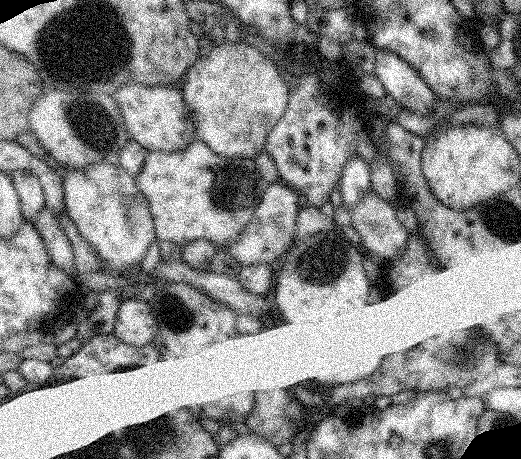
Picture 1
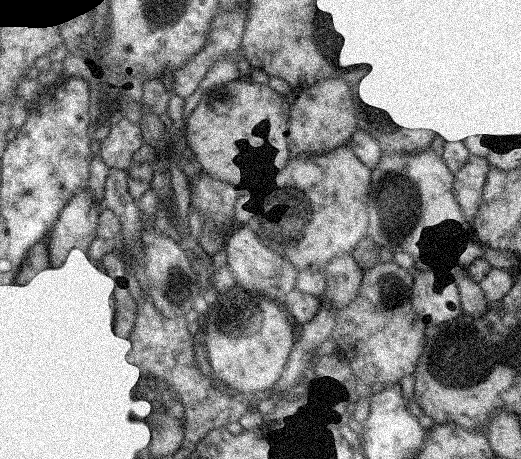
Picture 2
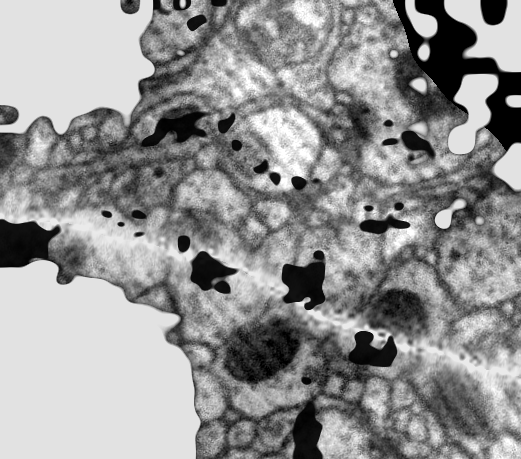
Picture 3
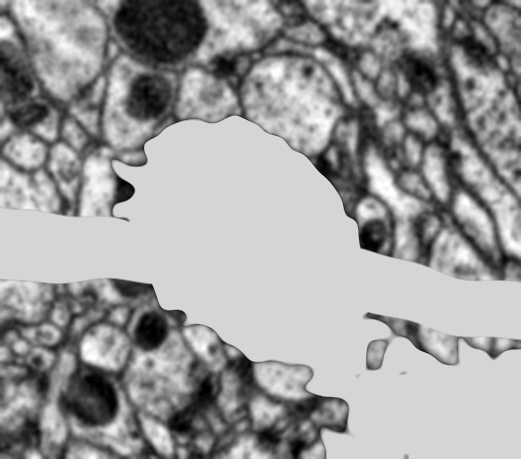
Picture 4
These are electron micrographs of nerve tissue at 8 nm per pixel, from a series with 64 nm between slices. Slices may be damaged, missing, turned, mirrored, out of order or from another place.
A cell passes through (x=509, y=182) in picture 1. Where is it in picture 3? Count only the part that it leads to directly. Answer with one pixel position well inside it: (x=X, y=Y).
(x=165, y=22)

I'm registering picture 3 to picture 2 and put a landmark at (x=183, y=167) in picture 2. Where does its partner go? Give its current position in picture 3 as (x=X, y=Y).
(x=90, y=188)

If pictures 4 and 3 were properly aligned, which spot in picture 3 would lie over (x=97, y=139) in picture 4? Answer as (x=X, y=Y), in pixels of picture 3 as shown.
(x=231, y=414)

